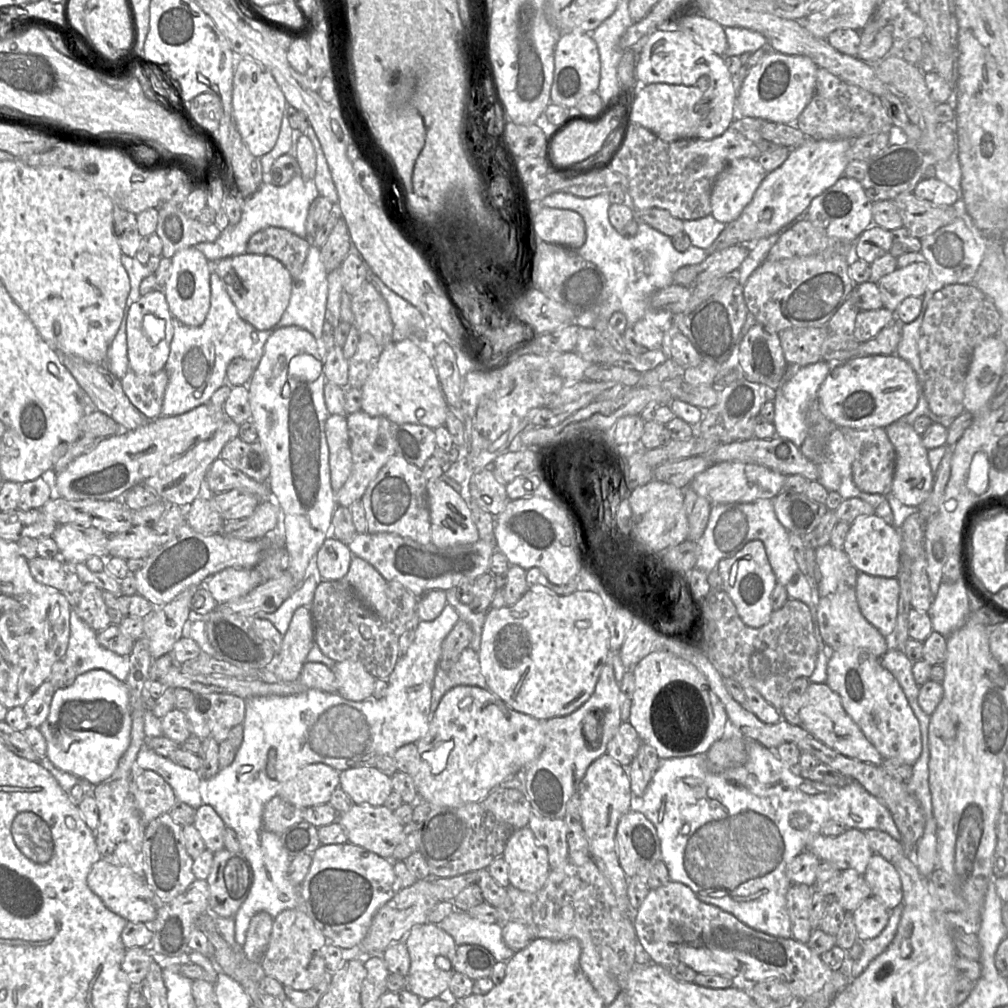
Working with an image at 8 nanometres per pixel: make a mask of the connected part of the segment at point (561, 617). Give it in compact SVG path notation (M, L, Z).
M528 590L515 604L488 610L479 650L480 667L488 689L499 696L512 709L538 720L548 720L553 717L569 715L582 706L593 694L600 672L610 653L609 642L610 632L607 627L606 608L599 594L592 591L577 590L569 595L558 595L554 592L533 592Z

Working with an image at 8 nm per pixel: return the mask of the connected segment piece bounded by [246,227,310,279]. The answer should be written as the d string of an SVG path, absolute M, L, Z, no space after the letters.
M269 227L253 234L246 253L271 256L279 260L297 278L302 271L310 247L310 239L277 227Z

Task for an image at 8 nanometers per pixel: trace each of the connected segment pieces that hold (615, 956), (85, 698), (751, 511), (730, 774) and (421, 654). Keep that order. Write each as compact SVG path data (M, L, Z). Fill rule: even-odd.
M568 853L568 859L565 862L563 862L559 867L550 870L548 879L546 880L544 886L539 891L534 892L534 893L524 892L524 891L521 891L521 890L519 890L519 889L517 889L517 888L515 888L515 887L513 887L511 885L509 885L506 888L506 890L507 890L507 896L506 896L505 901L503 902L503 904L501 906L496 908L498 910L498 912L499 912L499 924L502 924L502 938L503 938L505 944L511 950L513 950L514 952L518 952L518 951L524 949L525 947L527 947L527 945L534 938L546 938L546 939L555 940L555 941L568 939L568 938L576 938L576 939L578 939L579 942L580 942L580 945L581 945L580 967L581 967L582 971L584 972L584 974L586 975L586 977L588 978L588 980L591 982L592 986L595 988L595 990L598 992L598 994L602 997L605 1006L610 1006L613 1003L613 1001L615 1000L615 998L617 998L617 996L621 992L622 987L623 987L623 980L626 978L627 974L630 972L630 970L636 964L636 962L635 962L635 953L636 953L637 936L636 936L635 929L634 929L633 922L632 922L631 918L626 913L624 913L623 911L621 911L619 909L617 901L616 901L616 898L615 898L615 895L614 895L609 883L607 882L606 878L602 875L602 873L599 871L599 869L598 869L596 863L594 862L594 860L592 858L590 858L583 865L575 865L572 862L570 862L569 853Z
M92 669L77 675L74 683L54 692L47 719L39 727L47 745L46 755L55 767L81 780L99 785L112 776L131 741L132 716L129 691L125 682L109 672Z
M759 499L752 503L712 504L709 520L703 535L698 539L698 557L696 568L707 574L716 569L720 560L736 555L749 541L761 540L777 582L782 584L789 599L797 599L805 603L811 617L817 615L812 602L811 586L795 560L789 543L789 534L776 517L772 499Z
M746 740L746 752L747 761L743 766L727 769L719 774L708 770L706 754L683 758L669 758L661 761L644 795L634 799L632 810L640 811L655 826L661 842L661 860L667 866L670 881L686 885L700 901L731 913L742 923L756 931L775 937L790 938L792 932L786 896L792 882L788 878L788 866L800 853L807 850L808 844L815 837L821 834L824 824L834 820L843 823L848 829L858 829L863 832L876 829L888 833L895 840L901 840L901 834L889 810L858 782L852 781L843 787L838 787L804 779L796 775L794 770L790 769L780 760L776 755L776 750L766 748L753 740Z
M447 604L440 615L431 621L421 621L416 629L415 639L405 654L402 654L388 678L388 690L381 699L373 696L363 701L352 701L339 693L307 688L290 696L255 696L245 700L243 742L237 749L233 763L218 774L202 780L199 773L174 763L169 757L155 753L145 744L141 747L135 761L136 770L151 770L158 773L173 789L176 799L195 810L202 804L210 805L224 821L226 827L233 829L240 842L240 852L249 861L253 874L251 890L233 919L235 922L235 941L243 946L251 919L259 912L267 912L273 918L282 911L301 907L300 887L294 886L287 872L291 858L281 844L280 835L265 829L263 812L265 805L279 794L282 785L295 777L299 770L314 763L326 764L338 772L351 768L372 767L385 755L393 756L402 746L417 743L429 729L429 713L432 689L439 661L442 643L455 624L460 620L456 609ZM275 749L275 765L267 761L268 751Z

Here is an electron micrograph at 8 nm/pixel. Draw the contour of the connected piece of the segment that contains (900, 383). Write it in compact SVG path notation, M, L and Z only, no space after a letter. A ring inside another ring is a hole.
M897 354L857 356L831 368L817 392L820 411L836 427L886 428L917 406L922 390L912 366Z

